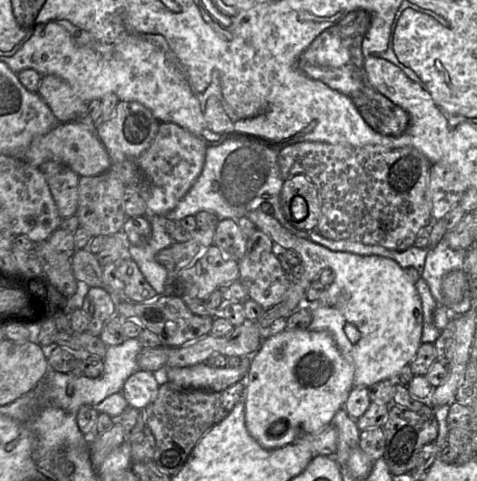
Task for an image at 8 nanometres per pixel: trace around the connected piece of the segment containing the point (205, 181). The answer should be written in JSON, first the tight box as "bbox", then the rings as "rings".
{"bbox":[165,135,299,233],"rings":[[[232,135],[226,137],[218,145],[207,147],[201,174],[176,207],[165,215],[166,218],[176,221],[187,216],[195,216],[200,211],[207,211],[215,214],[219,220],[233,219],[237,221],[239,218],[246,216],[248,212],[258,209],[262,203],[269,202],[274,209],[273,216],[284,228],[291,233],[294,233],[294,230],[299,231],[284,218],[281,209],[280,193],[284,179],[281,176],[278,164],[278,151],[265,142],[247,135]]]}

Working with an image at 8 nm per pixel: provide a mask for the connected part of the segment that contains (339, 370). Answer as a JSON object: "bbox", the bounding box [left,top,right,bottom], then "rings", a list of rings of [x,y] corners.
{"bbox":[245,329,353,449],"rings":[[[310,329],[283,330],[263,340],[256,351],[245,381],[245,423],[251,437],[265,449],[276,449],[294,443],[296,439],[306,434],[317,433],[331,423],[336,412],[344,408],[353,385],[353,366],[341,355],[330,333],[326,331],[313,331]]]}

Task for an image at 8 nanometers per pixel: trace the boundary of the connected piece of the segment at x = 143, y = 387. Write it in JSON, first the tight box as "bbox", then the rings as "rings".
{"bbox":[122,370,159,409],"rings":[[[139,370],[125,381],[122,393],[130,407],[146,409],[156,398],[159,386],[156,373]]]}

